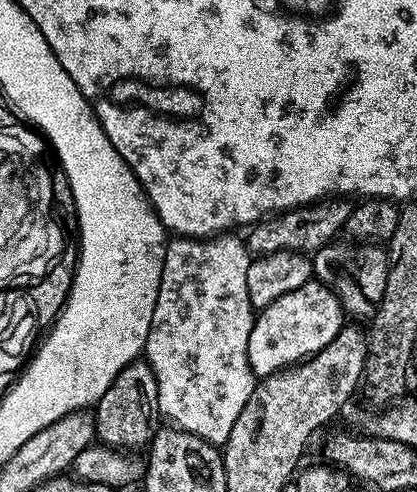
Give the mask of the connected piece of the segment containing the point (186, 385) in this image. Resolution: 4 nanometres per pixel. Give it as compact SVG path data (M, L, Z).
M223 233L205 239L193 237L174 237L166 244L164 257L164 273L160 277L160 293L156 297L156 309L152 313L152 325L148 329L146 338L145 362L156 373L158 386L158 409L163 420L169 421L173 426L184 429L188 433L196 433L200 438L208 440L215 445L225 444L228 433L232 433L232 425L236 425L236 417L240 417L240 409L248 405L248 397L252 397L252 389L256 376L250 370L248 361L248 337L252 333L252 325L256 318L256 308L248 301L248 265L252 252L237 234Z

